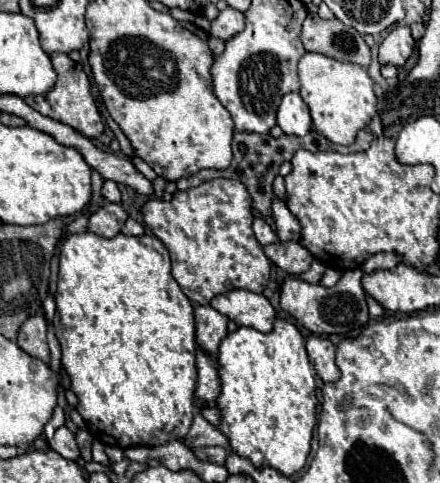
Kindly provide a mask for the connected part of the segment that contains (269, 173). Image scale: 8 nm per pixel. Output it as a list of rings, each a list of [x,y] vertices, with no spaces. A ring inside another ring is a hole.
[[[361,129],[357,133],[357,139],[353,145],[335,145],[329,139],[325,139],[323,135],[319,135],[317,131],[309,131],[303,139],[299,137],[291,137],[291,135],[281,135],[279,139],[271,137],[271,135],[243,135],[243,133],[235,133],[233,135],[233,147],[235,147],[235,159],[231,161],[231,167],[223,169],[223,171],[199,171],[191,177],[183,177],[177,181],[177,189],[179,191],[189,191],[193,187],[199,187],[205,181],[211,181],[215,177],[225,177],[225,179],[237,179],[245,185],[245,189],[249,191],[251,199],[253,199],[253,211],[259,213],[261,217],[269,217],[271,215],[271,207],[273,207],[273,179],[279,175],[279,167],[289,161],[299,149],[317,153],[317,151],[339,151],[339,153],[355,153],[355,151],[365,151],[371,143],[371,135],[367,135],[367,129]]]

